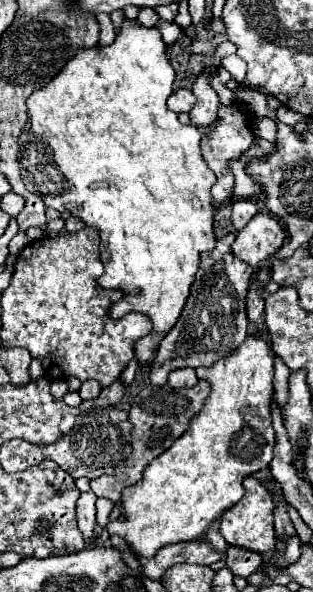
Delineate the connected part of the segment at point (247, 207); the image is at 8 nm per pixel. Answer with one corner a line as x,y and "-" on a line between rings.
237,200
233,204
231,226
235,226
235,230
241,230
257,212
259,212
259,206
253,200

